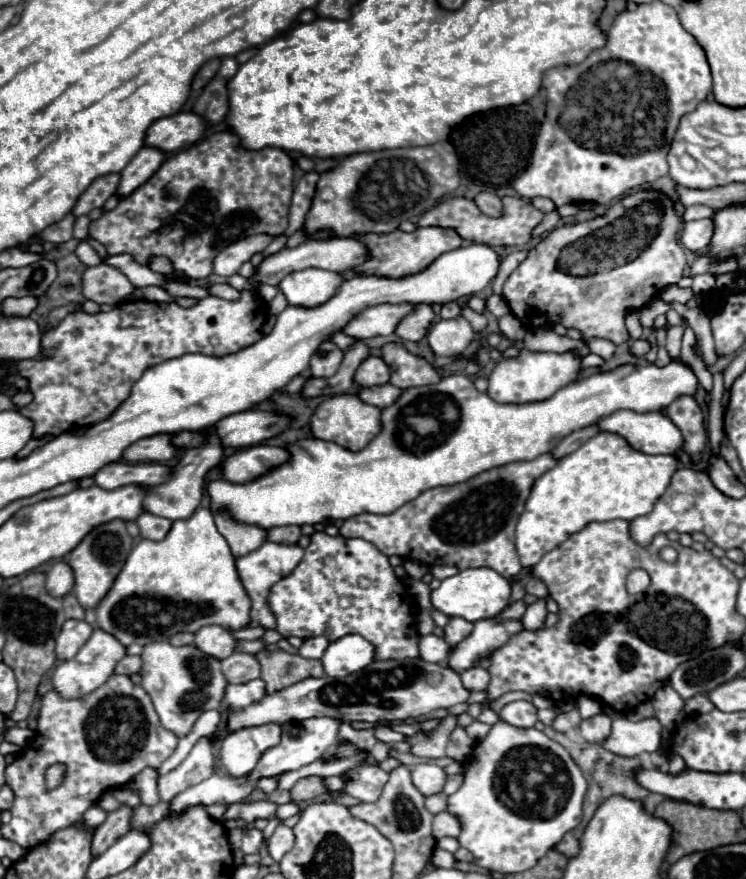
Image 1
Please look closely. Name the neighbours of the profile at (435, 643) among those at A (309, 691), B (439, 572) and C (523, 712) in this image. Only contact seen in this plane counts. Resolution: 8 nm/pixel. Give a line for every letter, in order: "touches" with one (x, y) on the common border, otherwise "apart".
A: touches (430, 662)
B: apart
C: apart

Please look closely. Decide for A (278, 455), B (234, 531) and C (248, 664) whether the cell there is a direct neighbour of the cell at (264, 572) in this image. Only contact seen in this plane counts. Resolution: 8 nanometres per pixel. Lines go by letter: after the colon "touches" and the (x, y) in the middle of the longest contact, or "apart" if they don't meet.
A: apart
B: touches (251, 551)
C: apart

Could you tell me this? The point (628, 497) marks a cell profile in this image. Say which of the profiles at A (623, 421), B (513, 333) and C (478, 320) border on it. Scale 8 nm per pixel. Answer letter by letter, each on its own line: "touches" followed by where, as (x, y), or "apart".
A: touches (634, 448)
B: apart
C: apart

